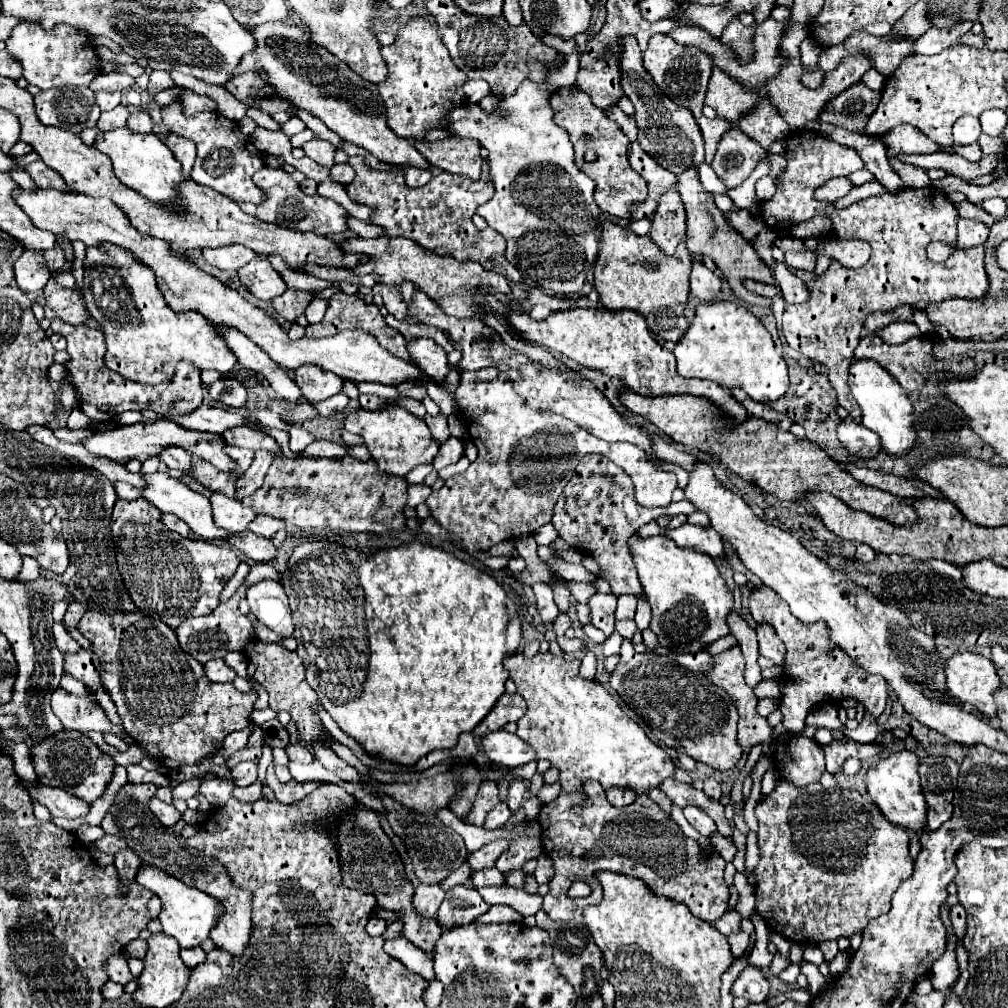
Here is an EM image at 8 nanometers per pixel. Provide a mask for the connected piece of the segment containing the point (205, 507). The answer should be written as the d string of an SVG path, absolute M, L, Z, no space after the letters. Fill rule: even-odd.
M154 472L154 474L144 476L144 482L146 482L146 488L142 490L144 492L144 498L148 502L152 502L160 512L170 512L170 514L178 516L180 520L184 520L190 526L190 530L192 530L194 536L204 538L204 540L210 540L210 542L222 542L222 540L228 540L230 534L234 534L234 532L226 532L226 528L218 528L214 524L214 518L212 518L210 500L206 496L190 490L180 480L168 476L168 474L162 474L162 472Z

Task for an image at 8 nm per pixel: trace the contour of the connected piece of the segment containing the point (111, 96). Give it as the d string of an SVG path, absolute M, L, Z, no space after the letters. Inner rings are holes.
M96 92L100 110L114 110L120 104L120 92Z

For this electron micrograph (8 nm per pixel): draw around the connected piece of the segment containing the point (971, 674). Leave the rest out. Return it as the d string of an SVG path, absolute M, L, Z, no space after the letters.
M972 652L954 654L946 664L946 678L948 678L946 686L954 698L958 698L964 704L970 704L974 710L978 710L980 714L984 714L988 718L996 718L994 692L996 692L996 688L1002 688L1002 682L1000 682L1000 676L996 674L992 660L988 660L980 654L972 654Z

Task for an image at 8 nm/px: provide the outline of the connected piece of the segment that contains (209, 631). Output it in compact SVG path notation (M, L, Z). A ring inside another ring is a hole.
M256 564L252 566L244 583L236 594L232 596L232 600L228 600L228 604L218 604L218 608L210 616L200 616L200 618L188 618L188 620L184 620L176 628L176 634L178 634L182 650L188 652L190 656L194 656L202 664L208 662L208 660L214 660L214 658L224 658L226 656L226 646L228 646L228 652L242 652L242 648L246 648L246 644L254 638L254 626L238 610L238 602L240 602L241 597L246 596L246 591L249 587L262 580L272 579L278 582L282 581L283 575L271 568L274 567L269 564Z

